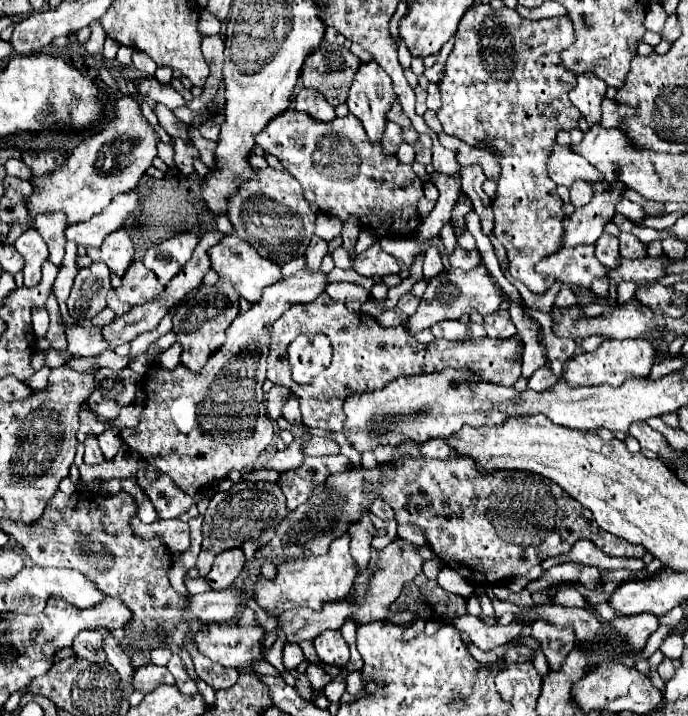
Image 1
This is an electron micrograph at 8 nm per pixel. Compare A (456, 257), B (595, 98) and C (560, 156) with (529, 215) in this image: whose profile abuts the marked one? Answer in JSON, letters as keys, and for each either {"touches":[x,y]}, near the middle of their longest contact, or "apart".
{"A":"apart","B":{"touches":[570,98]},"C":{"touches":[547,166]}}

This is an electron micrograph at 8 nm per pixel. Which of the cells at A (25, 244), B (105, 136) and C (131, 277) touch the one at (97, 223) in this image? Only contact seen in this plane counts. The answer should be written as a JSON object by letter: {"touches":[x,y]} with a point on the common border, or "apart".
{"A":"apart","B":{"touches":[103,209]},"C":"apart"}

